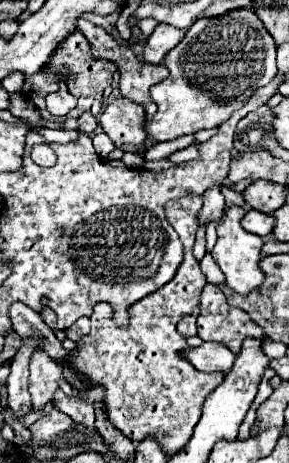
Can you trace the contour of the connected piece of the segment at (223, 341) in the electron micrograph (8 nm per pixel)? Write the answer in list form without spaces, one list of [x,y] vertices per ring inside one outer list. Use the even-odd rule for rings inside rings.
[[[206,285],[200,297],[198,337],[202,341],[216,341],[232,353],[238,353],[244,339],[264,339],[266,335],[246,311],[228,305],[224,293],[216,285]]]

